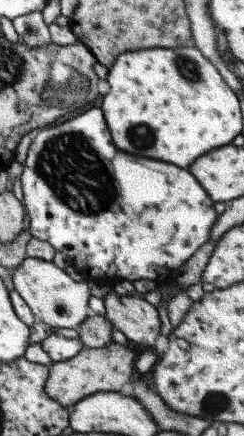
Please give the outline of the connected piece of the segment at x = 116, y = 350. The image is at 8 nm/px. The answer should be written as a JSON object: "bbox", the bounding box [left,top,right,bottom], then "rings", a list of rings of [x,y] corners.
{"bbox":[45,344,135,408],"rings":[[[107,344],[105,348],[83,348],[77,356],[61,362],[49,364],[49,376],[45,382],[45,394],[53,398],[61,408],[73,406],[95,392],[119,392],[125,382],[131,382],[129,376],[135,372],[135,354],[127,350],[127,346]]]}

